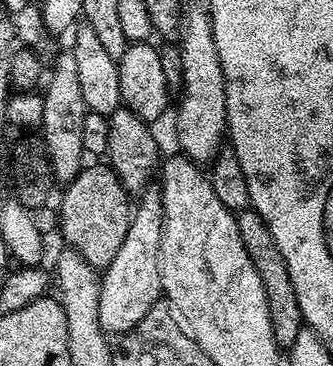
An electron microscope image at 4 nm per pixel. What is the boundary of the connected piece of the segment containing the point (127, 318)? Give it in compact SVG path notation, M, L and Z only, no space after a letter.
M150 185L140 192L129 216L127 237L115 253L115 261L103 269L99 289L99 325L110 336L121 337L132 332L162 298L159 277L159 249L163 233L163 201L160 190Z

